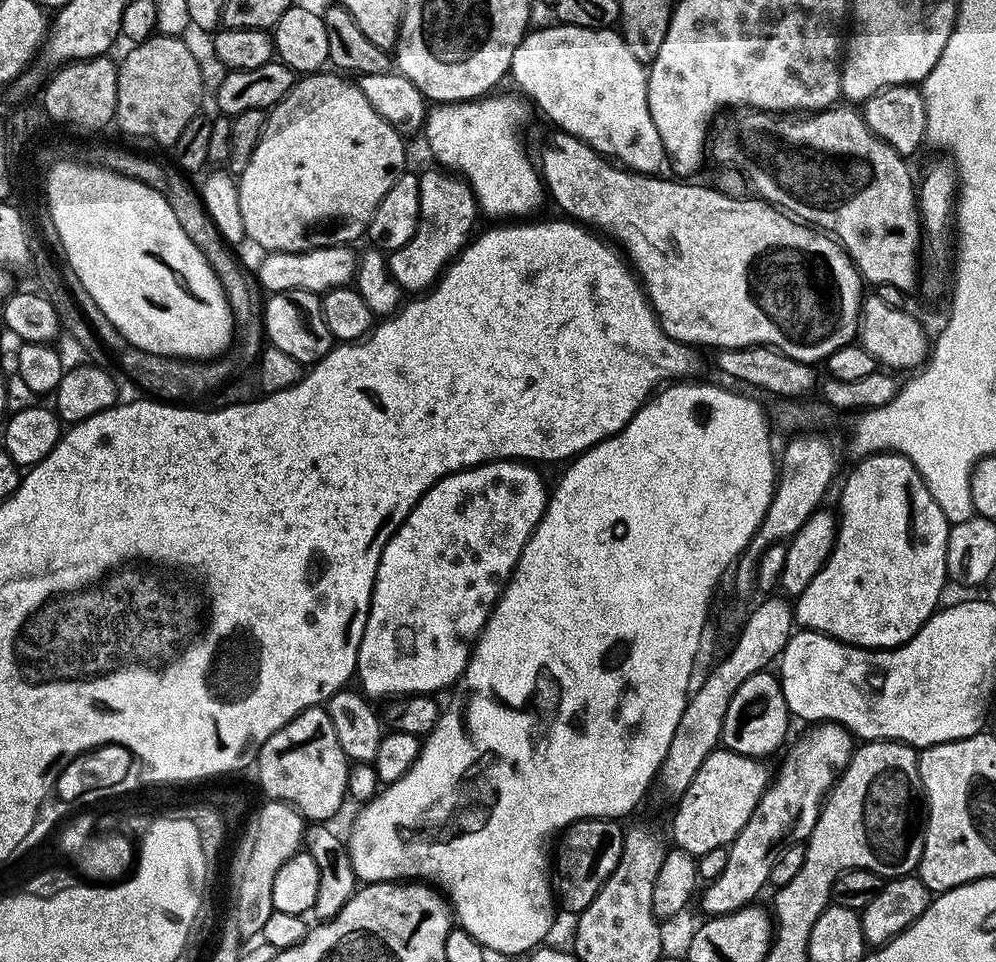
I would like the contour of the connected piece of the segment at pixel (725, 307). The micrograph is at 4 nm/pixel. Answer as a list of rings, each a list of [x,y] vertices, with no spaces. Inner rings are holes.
[[[559,130],[553,133],[553,136],[540,148],[540,160],[538,156],[538,167],[547,195],[551,201],[553,198],[557,206],[564,211],[561,213],[565,217],[611,238],[619,245],[637,277],[642,281],[644,290],[648,293],[648,301],[652,303],[652,309],[656,311],[656,317],[660,319],[664,333],[671,340],[677,340],[679,344],[699,346],[701,349],[712,348],[711,350],[777,348],[782,354],[813,366],[819,365],[819,360],[830,361],[842,349],[857,343],[864,315],[866,285],[864,277],[848,256],[848,251],[840,245],[839,240],[829,236],[827,232],[821,232],[815,227],[797,222],[791,215],[785,214],[781,209],[759,198],[735,200],[734,197],[727,196],[724,192],[715,192],[712,188],[699,188],[698,185],[692,184],[696,182],[677,182],[675,179],[672,181],[668,180],[669,178],[658,176],[639,176],[637,172],[630,172],[623,166],[617,166],[611,159],[601,156],[577,136],[569,136],[568,133]]]

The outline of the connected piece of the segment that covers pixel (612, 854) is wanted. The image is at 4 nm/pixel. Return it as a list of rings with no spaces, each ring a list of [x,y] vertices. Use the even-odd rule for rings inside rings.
[[[580,820],[563,833],[556,852],[556,894],[559,905],[561,902],[563,908],[573,916],[579,916],[593,905],[602,886],[606,886],[606,882],[620,865],[626,831],[625,825],[622,825],[623,823],[614,820]]]

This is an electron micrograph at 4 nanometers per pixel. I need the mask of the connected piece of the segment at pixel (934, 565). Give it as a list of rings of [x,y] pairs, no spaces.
[[[880,452],[877,456],[863,457],[859,463],[860,465],[849,474],[848,481],[844,484],[844,493],[840,496],[836,549],[832,551],[828,563],[814,578],[814,582],[810,582],[807,590],[795,601],[794,611],[797,625],[801,629],[810,632],[821,632],[827,636],[833,636],[835,640],[841,640],[843,644],[851,644],[858,648],[891,650],[901,648],[903,644],[908,644],[913,640],[941,607],[940,599],[944,596],[944,587],[949,587],[950,584],[948,578],[948,534],[950,525],[946,514],[940,509],[938,502],[934,502],[922,474],[914,466],[914,462],[910,462],[910,458],[894,452]]]

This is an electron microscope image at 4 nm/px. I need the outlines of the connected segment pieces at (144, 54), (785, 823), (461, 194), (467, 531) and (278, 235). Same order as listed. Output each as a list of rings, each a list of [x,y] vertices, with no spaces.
[[[156,34],[144,43],[137,43],[133,52],[119,65],[118,104],[115,123],[128,136],[137,136],[140,140],[157,140],[160,144],[175,146],[178,138],[182,138],[182,130],[190,126],[195,116],[201,115],[206,95],[202,70],[194,55],[187,49],[182,38]]]
[[[838,722],[831,723],[810,729],[796,745],[793,743],[787,749],[788,757],[780,773],[777,776],[775,773],[769,783],[758,810],[754,810],[742,834],[738,834],[736,841],[727,849],[724,871],[713,879],[716,881],[708,889],[703,889],[702,900],[704,896],[704,908],[709,917],[729,916],[755,905],[764,887],[767,889],[772,883],[772,871],[780,853],[789,846],[803,845],[812,837],[814,826],[818,826],[818,818],[836,781],[851,766],[854,755],[851,731]]]
[[[447,170],[435,171],[420,176],[420,221],[414,238],[402,250],[391,253],[388,261],[393,278],[408,294],[424,294],[439,285],[448,267],[473,239],[476,219],[482,216],[467,180]]]
[[[498,460],[479,468],[467,468],[465,472],[455,472],[442,482],[438,482],[418,502],[418,506],[410,514],[410,518],[394,534],[394,538],[386,546],[382,554],[382,562],[378,566],[378,578],[372,595],[372,609],[366,622],[366,634],[362,638],[360,647],[360,662],[358,665],[359,687],[363,695],[369,701],[384,700],[387,696],[391,698],[411,698],[413,696],[435,697],[435,692],[444,692],[447,688],[455,689],[460,681],[464,679],[464,671],[472,661],[472,653],[476,650],[476,644],[484,634],[488,626],[488,619],[492,611],[500,603],[504,589],[512,581],[512,575],[516,572],[518,562],[530,542],[530,538],[538,530],[542,518],[548,509],[550,499],[550,488],[544,485],[544,480],[536,472],[537,469],[528,462],[513,462],[511,460]]]
[[[308,74],[297,79],[296,85],[290,90],[288,97],[268,112],[268,125],[264,131],[262,142],[258,142],[258,150],[254,150],[254,158],[250,158],[250,166],[246,166],[244,172],[239,173],[240,201],[242,202],[242,222],[246,222],[246,234],[251,243],[264,248],[265,253],[270,252],[307,252],[314,248],[331,248],[334,241],[340,246],[352,246],[355,240],[365,239],[368,236],[368,228],[372,225],[374,214],[378,206],[394,190],[394,182],[398,182],[401,176],[409,171],[408,148],[405,137],[400,135],[399,130],[390,126],[374,106],[370,106],[366,94],[361,90],[359,83],[350,81],[340,74]]]

